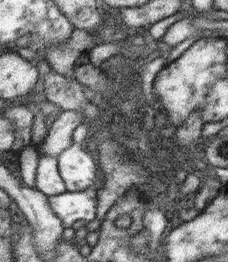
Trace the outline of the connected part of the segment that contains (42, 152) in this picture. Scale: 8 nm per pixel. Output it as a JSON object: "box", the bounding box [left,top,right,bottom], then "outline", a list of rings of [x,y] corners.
{"box":[35,108,84,158],"outline":[[[79,108],[63,112],[58,119],[51,121],[48,135],[41,144],[35,145],[40,158],[57,158],[66,148],[74,144],[72,132],[84,121],[84,113]]]}

